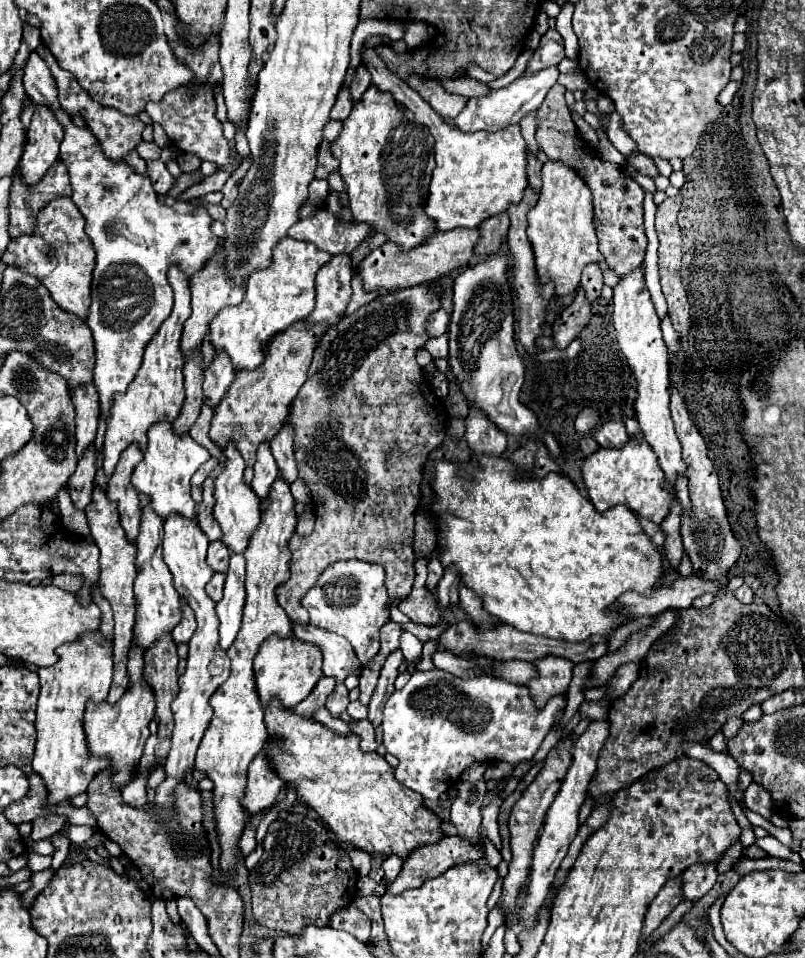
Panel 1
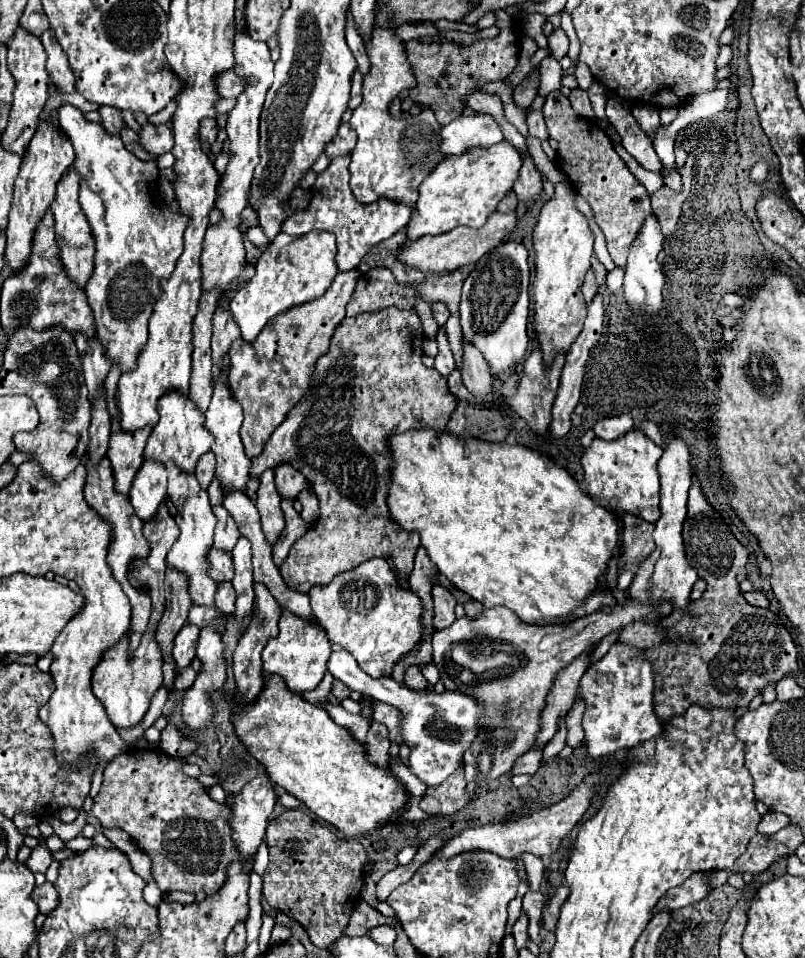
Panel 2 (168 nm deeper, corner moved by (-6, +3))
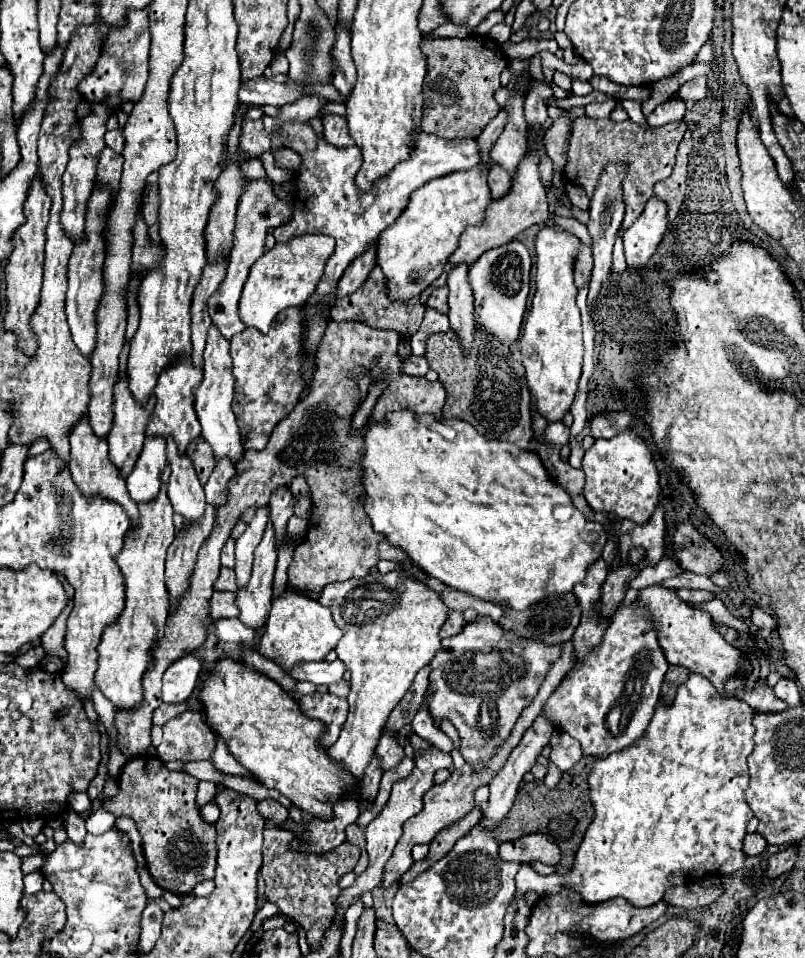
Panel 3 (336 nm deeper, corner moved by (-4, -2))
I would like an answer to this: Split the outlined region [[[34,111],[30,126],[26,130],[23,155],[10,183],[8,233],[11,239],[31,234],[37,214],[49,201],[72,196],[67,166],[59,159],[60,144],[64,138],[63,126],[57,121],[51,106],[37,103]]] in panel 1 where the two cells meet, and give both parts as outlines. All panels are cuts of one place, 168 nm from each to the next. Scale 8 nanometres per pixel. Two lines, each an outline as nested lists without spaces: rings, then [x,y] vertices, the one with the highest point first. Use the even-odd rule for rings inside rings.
[[[37,103],[34,111],[17,169],[26,185],[36,185],[44,178],[47,170],[59,159],[64,138],[63,126],[51,106]]]
[[[58,159],[36,185],[26,185],[16,170],[9,190],[9,227],[12,238],[31,234],[37,214],[49,201],[59,197],[71,197],[72,188],[67,166]]]

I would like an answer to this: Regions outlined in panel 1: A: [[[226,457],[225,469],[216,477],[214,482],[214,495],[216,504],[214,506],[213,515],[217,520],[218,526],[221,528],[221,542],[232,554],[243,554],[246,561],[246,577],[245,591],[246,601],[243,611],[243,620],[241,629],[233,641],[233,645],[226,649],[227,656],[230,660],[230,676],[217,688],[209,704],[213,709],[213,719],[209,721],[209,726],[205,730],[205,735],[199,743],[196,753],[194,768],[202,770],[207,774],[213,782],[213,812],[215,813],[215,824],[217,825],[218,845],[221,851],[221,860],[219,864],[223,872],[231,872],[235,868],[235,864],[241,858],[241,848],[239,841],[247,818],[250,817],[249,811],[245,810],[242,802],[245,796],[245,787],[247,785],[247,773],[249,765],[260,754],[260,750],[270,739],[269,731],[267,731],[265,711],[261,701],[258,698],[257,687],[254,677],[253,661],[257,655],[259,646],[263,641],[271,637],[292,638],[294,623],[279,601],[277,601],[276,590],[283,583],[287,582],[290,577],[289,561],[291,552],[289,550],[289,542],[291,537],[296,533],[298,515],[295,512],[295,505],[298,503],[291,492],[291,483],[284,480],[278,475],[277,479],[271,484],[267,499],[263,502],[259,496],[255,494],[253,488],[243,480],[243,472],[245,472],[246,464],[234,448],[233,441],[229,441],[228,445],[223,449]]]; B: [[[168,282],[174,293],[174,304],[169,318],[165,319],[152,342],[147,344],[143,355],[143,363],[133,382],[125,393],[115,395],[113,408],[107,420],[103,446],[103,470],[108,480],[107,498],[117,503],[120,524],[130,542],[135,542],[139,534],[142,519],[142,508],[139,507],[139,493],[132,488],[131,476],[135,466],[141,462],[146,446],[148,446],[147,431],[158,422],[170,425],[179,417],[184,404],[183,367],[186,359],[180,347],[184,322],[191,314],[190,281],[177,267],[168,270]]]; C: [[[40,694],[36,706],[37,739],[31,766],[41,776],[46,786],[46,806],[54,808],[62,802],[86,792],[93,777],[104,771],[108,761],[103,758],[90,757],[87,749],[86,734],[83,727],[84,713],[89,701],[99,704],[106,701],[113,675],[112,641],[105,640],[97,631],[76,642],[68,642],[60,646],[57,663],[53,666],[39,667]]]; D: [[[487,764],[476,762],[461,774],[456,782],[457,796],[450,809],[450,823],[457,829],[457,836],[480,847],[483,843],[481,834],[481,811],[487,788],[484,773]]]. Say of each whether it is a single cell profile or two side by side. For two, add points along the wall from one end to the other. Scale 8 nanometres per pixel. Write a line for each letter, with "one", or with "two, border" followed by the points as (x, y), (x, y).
A: two, border (263, 502), (261, 504), (258, 526), (249, 538), (248, 544), (242, 553)
B: two, border (143, 453), (135, 443), (130, 444), (120, 454), (111, 477)
C: one
D: one

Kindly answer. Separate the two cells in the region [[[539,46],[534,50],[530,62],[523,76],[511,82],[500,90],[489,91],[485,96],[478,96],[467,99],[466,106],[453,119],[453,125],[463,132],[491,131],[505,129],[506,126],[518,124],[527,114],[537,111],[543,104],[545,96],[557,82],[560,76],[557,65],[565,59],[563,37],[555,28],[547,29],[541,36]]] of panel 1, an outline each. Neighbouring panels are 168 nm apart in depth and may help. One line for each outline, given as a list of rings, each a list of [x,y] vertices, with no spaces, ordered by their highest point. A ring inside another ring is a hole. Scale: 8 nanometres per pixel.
[[[555,28],[547,29],[541,36],[539,46],[534,50],[525,73],[536,73],[544,68],[558,65],[565,59],[563,37]]]
[[[557,65],[544,68],[536,73],[524,73],[517,80],[500,90],[489,91],[485,96],[467,99],[466,106],[453,119],[453,125],[463,132],[491,131],[505,129],[506,126],[518,124],[527,114],[537,111],[543,104],[545,96],[560,76]]]

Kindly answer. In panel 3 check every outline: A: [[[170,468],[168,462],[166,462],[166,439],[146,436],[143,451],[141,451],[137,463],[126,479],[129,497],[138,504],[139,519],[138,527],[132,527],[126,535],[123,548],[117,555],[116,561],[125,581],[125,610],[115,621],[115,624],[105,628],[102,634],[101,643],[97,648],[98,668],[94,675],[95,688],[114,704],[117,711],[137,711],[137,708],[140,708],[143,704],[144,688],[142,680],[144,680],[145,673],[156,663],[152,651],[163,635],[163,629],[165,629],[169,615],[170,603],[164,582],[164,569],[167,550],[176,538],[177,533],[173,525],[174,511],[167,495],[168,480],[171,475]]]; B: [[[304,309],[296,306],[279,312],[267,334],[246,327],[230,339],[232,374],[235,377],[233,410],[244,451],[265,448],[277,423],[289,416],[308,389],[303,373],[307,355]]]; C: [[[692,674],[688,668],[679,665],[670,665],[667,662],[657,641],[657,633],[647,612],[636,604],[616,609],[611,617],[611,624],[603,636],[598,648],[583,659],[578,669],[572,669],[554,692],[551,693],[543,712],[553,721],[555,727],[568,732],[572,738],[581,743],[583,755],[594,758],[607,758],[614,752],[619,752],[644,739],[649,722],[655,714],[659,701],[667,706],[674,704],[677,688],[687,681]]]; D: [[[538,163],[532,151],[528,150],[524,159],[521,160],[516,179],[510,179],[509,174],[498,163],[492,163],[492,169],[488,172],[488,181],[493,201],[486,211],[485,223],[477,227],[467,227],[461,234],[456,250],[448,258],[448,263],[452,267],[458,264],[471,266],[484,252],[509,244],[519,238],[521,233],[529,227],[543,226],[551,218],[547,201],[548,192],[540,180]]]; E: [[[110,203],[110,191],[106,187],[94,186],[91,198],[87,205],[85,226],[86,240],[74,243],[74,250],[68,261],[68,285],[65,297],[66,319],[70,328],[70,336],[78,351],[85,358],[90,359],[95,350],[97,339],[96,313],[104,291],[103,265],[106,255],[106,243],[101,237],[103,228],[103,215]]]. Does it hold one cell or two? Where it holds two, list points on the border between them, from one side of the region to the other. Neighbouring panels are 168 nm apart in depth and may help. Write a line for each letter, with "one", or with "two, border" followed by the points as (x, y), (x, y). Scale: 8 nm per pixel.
A: two, border (167, 463), (162, 472), (159, 494), (150, 502), (140, 502), (138, 504)
B: one
C: two, border (670, 665), (664, 673), (659, 688), (660, 700)
D: two, border (512, 179), (509, 192), (502, 198), (493, 201)
E: one

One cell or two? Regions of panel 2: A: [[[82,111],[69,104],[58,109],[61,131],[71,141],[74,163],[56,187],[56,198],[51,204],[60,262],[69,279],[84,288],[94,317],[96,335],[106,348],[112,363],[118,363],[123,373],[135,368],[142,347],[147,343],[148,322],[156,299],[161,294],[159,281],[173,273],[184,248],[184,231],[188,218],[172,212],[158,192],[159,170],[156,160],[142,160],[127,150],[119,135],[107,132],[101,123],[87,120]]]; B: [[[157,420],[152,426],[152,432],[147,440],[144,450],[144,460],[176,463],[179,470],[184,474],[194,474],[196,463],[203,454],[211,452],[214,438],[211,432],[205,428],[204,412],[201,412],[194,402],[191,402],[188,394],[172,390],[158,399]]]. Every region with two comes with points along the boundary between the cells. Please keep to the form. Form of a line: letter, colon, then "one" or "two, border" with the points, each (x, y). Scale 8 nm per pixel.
A: two, border (71, 166), (80, 178), (78, 203), (94, 242), (93, 268), (84, 288)
B: one

